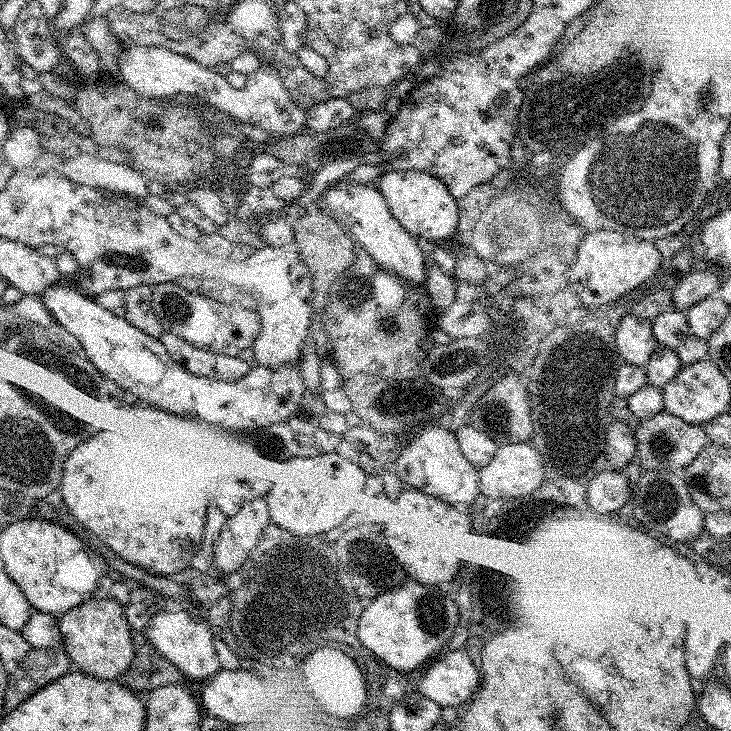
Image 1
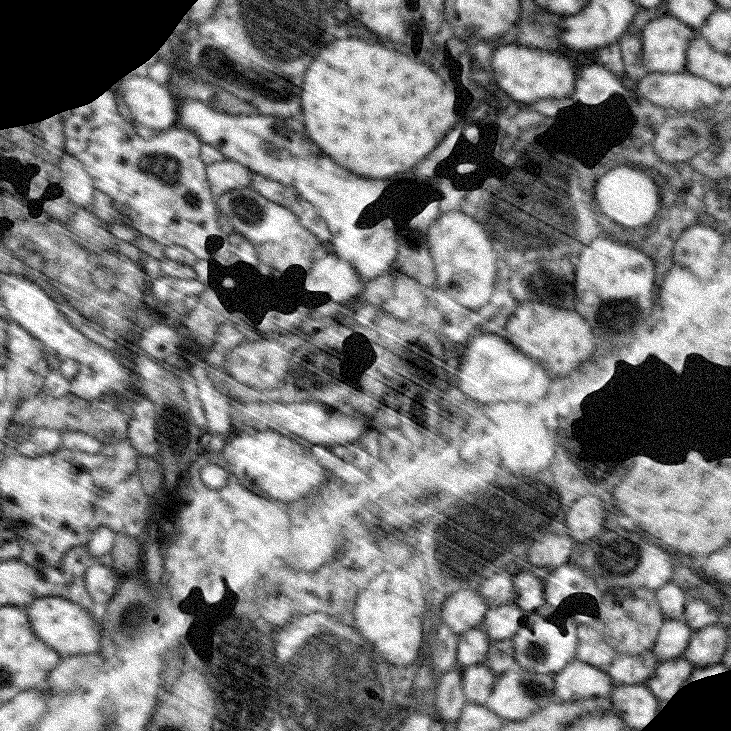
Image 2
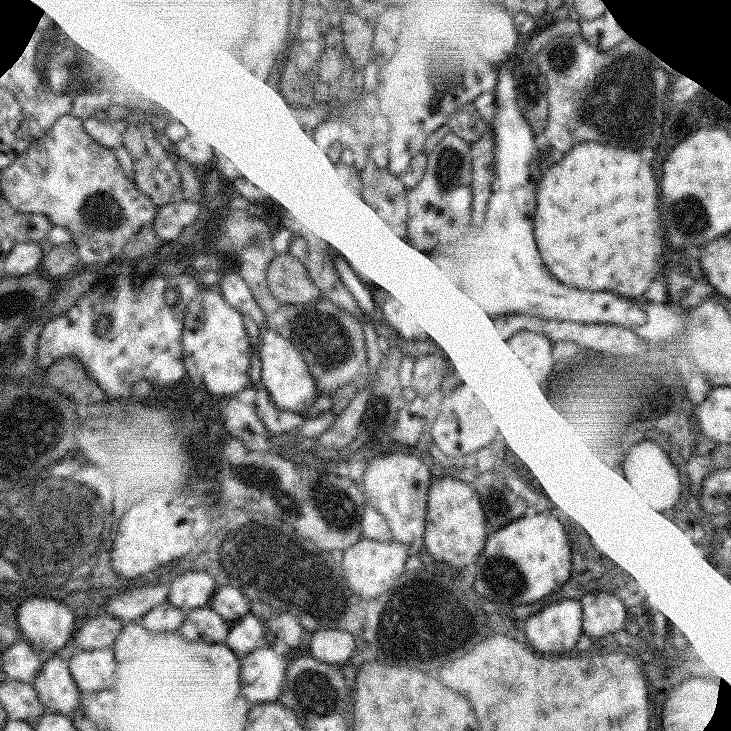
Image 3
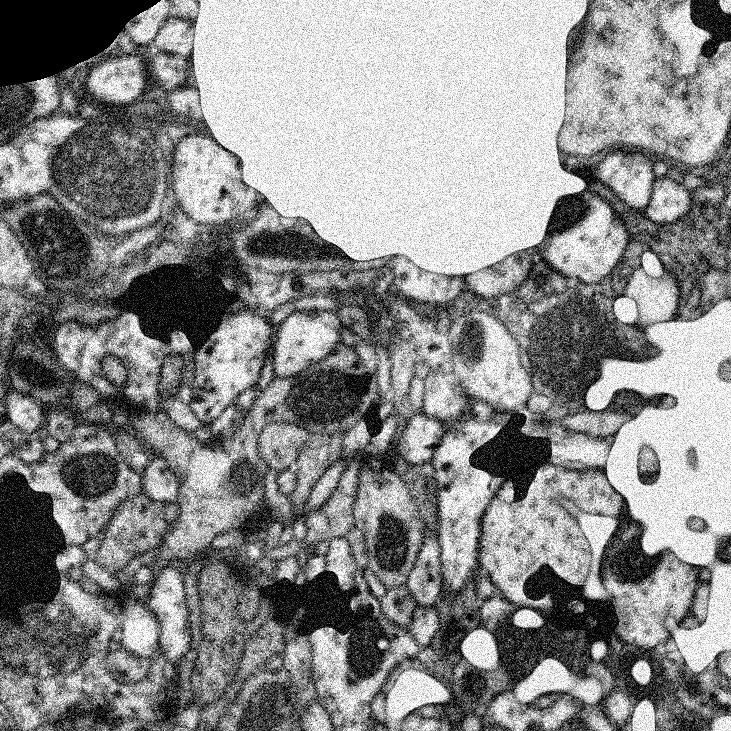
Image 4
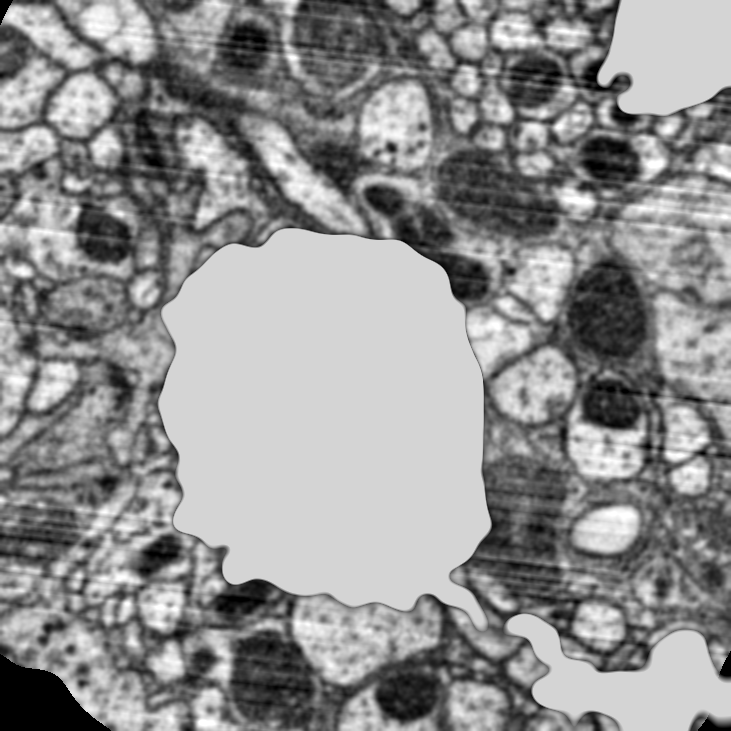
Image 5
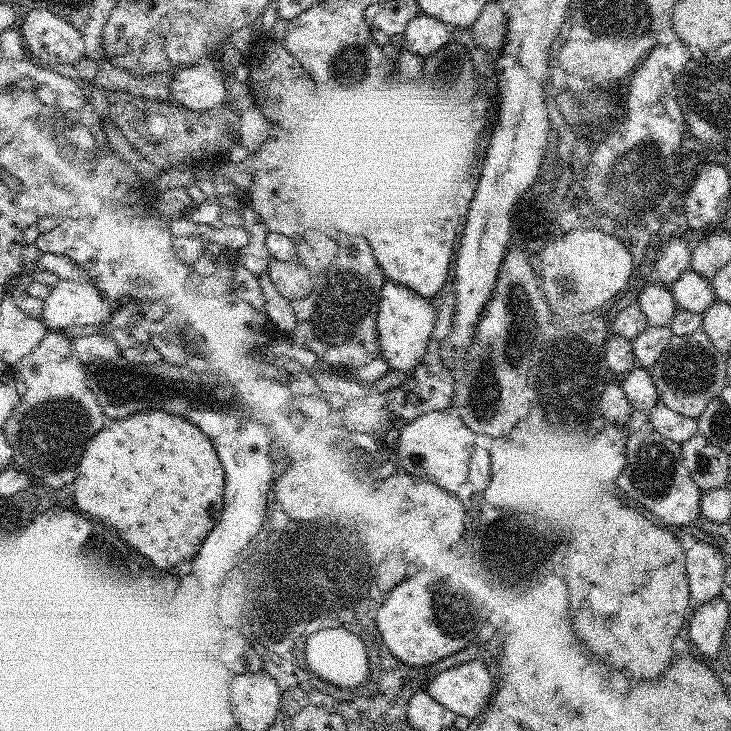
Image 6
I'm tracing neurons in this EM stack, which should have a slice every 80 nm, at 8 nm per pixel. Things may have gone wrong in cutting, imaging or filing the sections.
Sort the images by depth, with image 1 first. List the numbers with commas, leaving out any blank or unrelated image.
1, 2, 3, 4, 5, 6

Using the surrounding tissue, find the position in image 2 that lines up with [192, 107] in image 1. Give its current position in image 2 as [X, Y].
[75, 316]

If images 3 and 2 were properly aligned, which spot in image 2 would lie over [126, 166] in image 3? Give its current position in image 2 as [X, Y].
[75, 442]

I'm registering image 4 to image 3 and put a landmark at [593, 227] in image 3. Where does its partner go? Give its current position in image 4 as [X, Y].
[545, 528]

